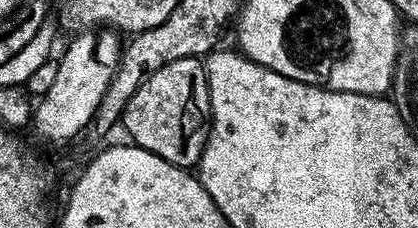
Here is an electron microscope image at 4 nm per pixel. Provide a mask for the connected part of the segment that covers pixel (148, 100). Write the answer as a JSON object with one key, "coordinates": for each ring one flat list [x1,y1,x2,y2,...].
{"coordinates":[[187,56,150,72,124,107,122,128,128,131,127,139,137,148,150,150,150,154,158,154,158,158,179,168,195,169,200,163,212,129,212,107,205,61]]}

